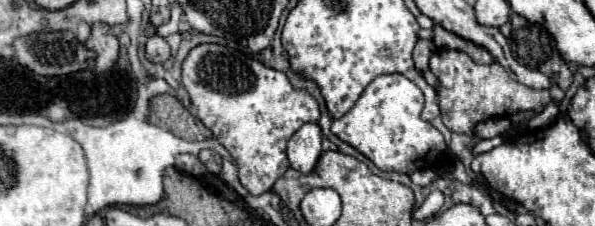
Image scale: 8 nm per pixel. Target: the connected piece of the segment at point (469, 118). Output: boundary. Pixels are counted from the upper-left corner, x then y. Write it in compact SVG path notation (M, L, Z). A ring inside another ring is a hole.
M440 50L430 58L430 68L440 78L440 110L442 120L452 132L474 132L476 124L490 116L510 116L520 110L544 110L548 102L561 103L565 92L557 85L544 90L534 90L508 76L500 66L478 66L458 50ZM448 78L448 80L446 80Z

